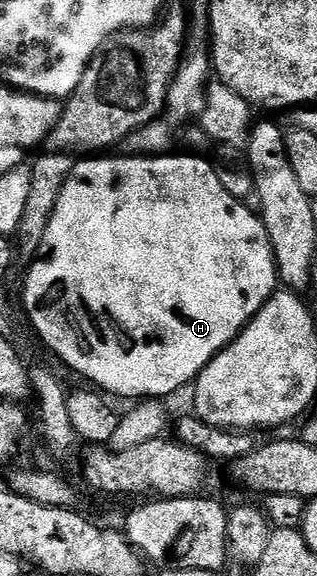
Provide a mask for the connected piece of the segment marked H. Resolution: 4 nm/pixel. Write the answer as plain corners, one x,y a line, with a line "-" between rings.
156,121
142,131
135,132
129,140
143,155
115,155
119,153
103,153
98,157
79,160
69,173
65,185
61,189
61,197
57,197
57,205
53,209
53,217
49,217
49,229
45,229
43,240
39,246
39,254
26,268
27,280
23,283
23,307
31,318
37,334
43,343
64,363
72,367
79,375
84,375
100,392
108,396
120,395
130,401
146,401
156,397
167,397
174,391
190,384
202,373
209,360
222,347
232,343
243,331
253,316
266,305
268,299
277,290
277,268
275,254
267,237
263,221
254,210
242,207
243,203
227,192
216,175
216,168
210,167
203,157
190,153
179,155
155,155
163,151
171,143
171,131

